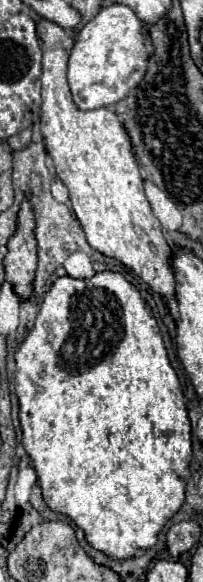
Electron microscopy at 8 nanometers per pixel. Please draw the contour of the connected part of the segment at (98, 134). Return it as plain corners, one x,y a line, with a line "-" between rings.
38,22
42,44
42,136
46,152
54,162
56,176
70,190
72,210
76,212
88,244
108,258
122,262
138,274
166,304
174,300
172,248
168,246
162,226
154,216
146,196
140,164
132,154
130,138
118,116
108,108
82,112
74,106
66,80
68,56
74,40
54,22

